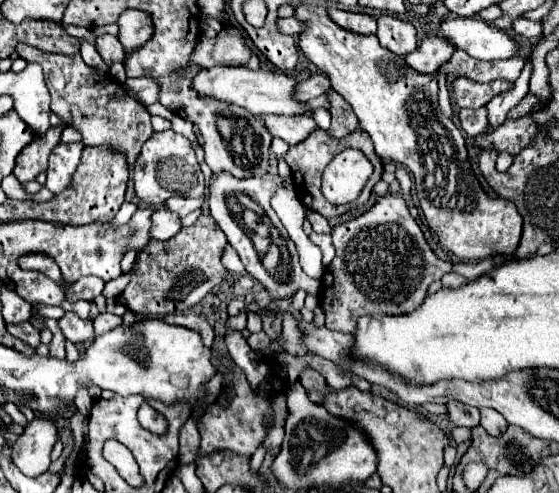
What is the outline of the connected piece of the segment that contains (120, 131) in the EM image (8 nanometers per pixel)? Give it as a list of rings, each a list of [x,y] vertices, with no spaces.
[[[18,44],[16,52],[20,58],[26,62],[36,62],[44,68],[46,76],[46,86],[52,96],[52,112],[62,118],[62,122],[72,124],[82,132],[82,142],[106,142],[118,150],[124,150],[128,156],[128,164],[132,166],[140,154],[142,144],[152,136],[152,126],[150,126],[150,114],[148,110],[134,100],[124,84],[100,76],[94,68],[86,66],[80,58],[76,56],[64,56],[64,54],[48,54],[42,50],[36,50],[28,44]]]

